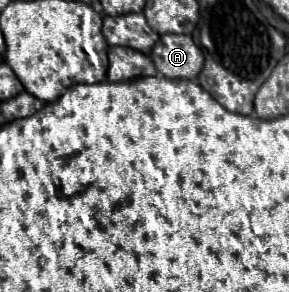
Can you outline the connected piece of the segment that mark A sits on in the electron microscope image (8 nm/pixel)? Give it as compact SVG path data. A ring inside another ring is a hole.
M162 34L150 58L166 78L196 80L204 66L204 52L186 34Z

